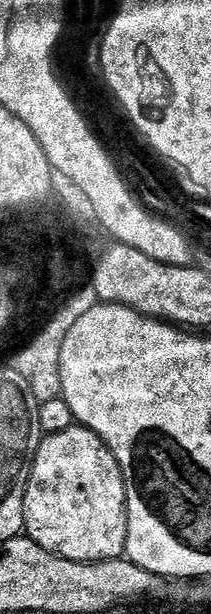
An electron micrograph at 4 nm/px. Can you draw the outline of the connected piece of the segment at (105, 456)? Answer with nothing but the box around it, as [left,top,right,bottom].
[23,426,127,562]

